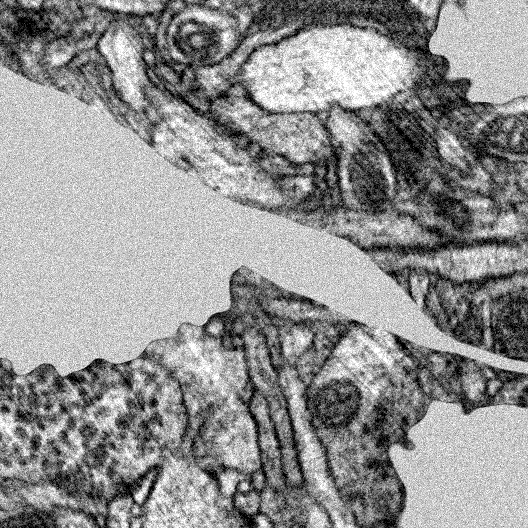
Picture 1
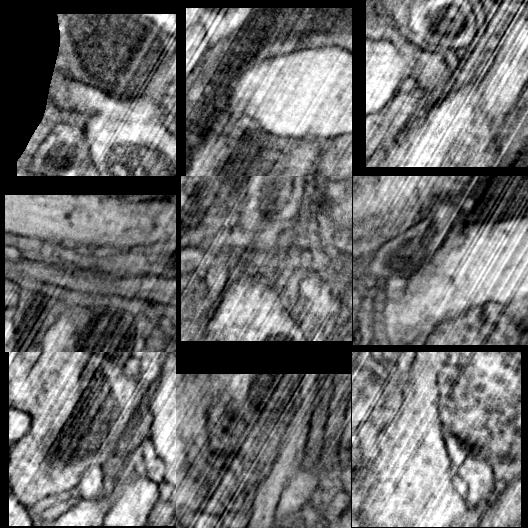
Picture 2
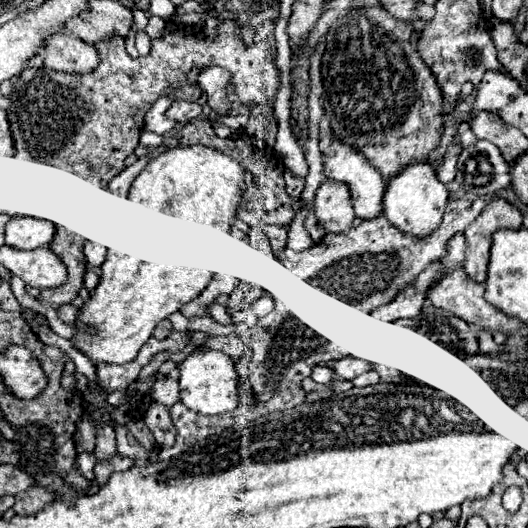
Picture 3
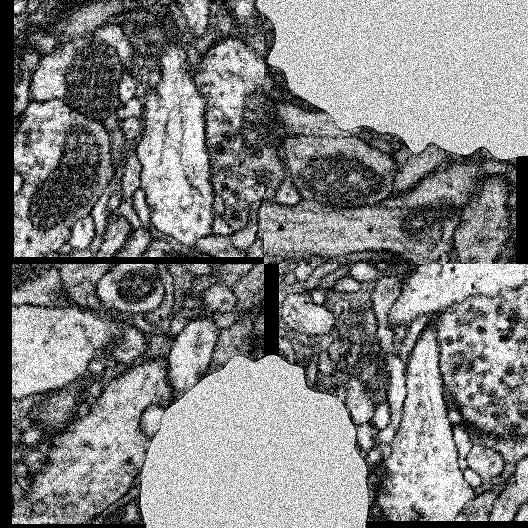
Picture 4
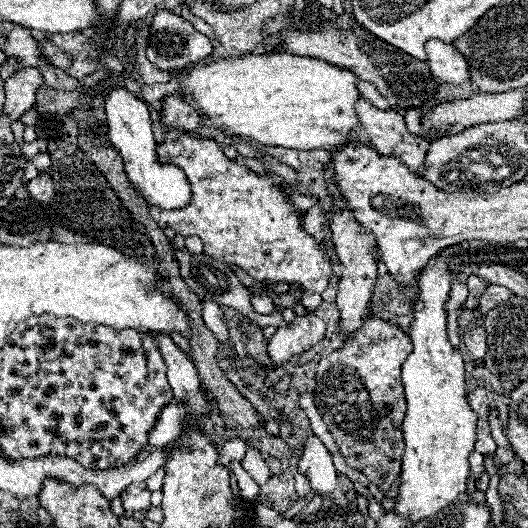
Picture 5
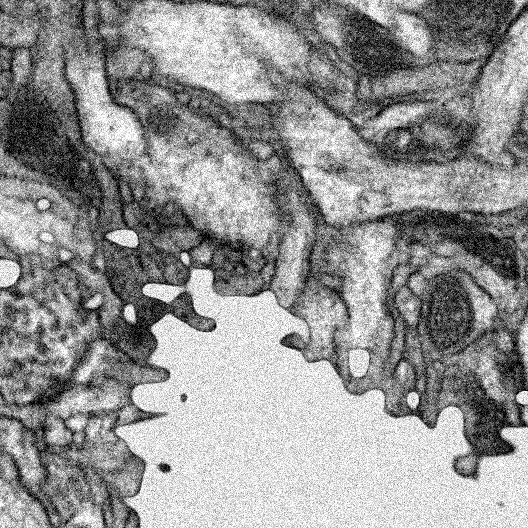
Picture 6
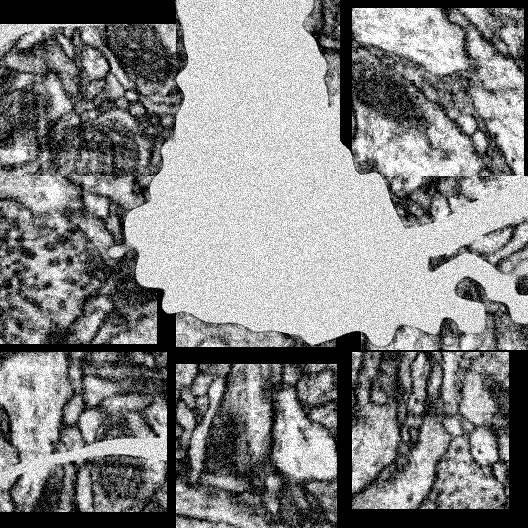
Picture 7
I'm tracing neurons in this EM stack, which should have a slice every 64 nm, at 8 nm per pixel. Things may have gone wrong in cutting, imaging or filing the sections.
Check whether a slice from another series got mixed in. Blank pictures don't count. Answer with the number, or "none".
3

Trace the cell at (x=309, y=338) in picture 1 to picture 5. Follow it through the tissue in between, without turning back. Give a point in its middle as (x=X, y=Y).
(x=304, y=334)

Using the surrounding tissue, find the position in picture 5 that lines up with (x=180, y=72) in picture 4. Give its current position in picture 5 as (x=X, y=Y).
(x=424, y=339)

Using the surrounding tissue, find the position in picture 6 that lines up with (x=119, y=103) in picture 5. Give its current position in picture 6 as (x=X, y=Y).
(x=75, y=40)

